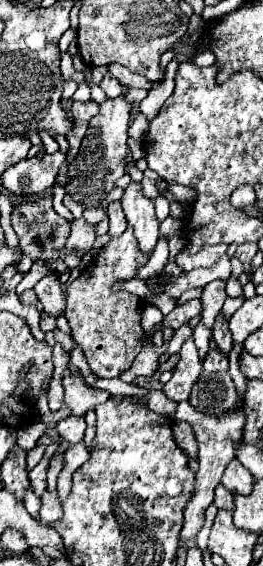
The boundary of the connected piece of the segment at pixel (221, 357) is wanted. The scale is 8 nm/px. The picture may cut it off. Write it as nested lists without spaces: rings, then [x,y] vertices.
[[[214,346],[204,356],[202,368],[204,368],[204,372],[226,372],[228,370],[228,356],[226,354],[220,354],[220,350],[216,350],[216,346]]]

